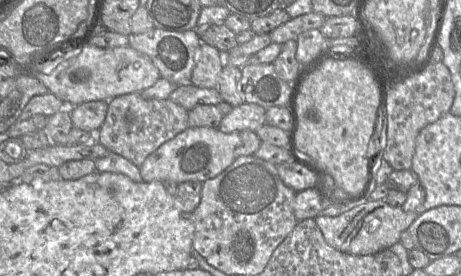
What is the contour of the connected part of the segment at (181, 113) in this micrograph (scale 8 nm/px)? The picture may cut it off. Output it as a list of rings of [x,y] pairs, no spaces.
[[[129,93],[108,102],[105,120],[95,135],[96,141],[111,153],[121,155],[139,167],[163,143],[188,127],[188,111],[169,98],[145,99],[140,93]]]

